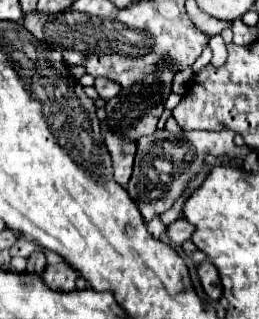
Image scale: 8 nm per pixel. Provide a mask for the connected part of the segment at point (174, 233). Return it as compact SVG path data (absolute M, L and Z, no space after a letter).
M180 217L180 219L176 219L172 225L168 225L166 235L168 235L168 239L170 239L172 243L182 245L186 239L190 239L192 231L194 231L194 227L192 227L186 219L182 219L182 217Z

